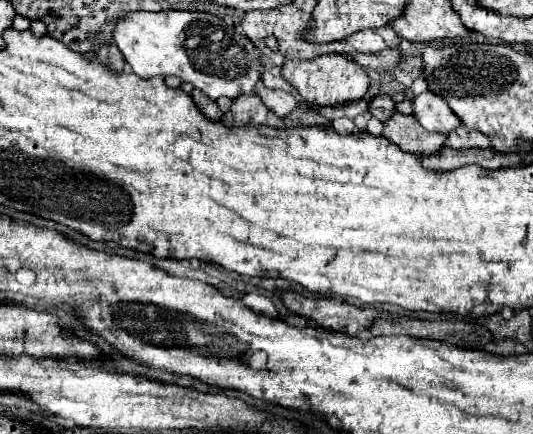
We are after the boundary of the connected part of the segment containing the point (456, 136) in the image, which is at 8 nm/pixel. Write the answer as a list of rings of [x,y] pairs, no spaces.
[[[458,127],[448,133],[446,147],[452,149],[472,149],[472,147],[490,147],[490,139],[486,135],[480,135],[480,131],[470,131],[466,127]]]

